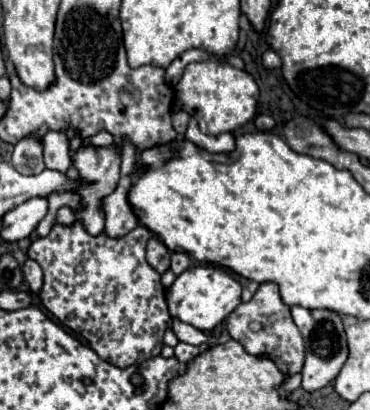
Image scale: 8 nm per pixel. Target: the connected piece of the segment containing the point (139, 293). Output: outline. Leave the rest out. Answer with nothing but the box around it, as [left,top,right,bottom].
[28,221,172,367]

